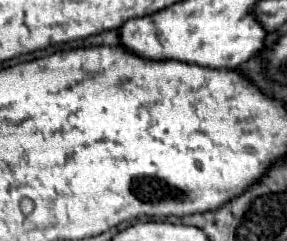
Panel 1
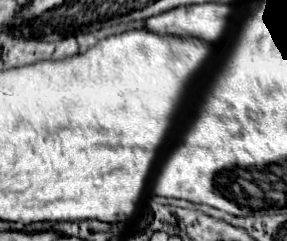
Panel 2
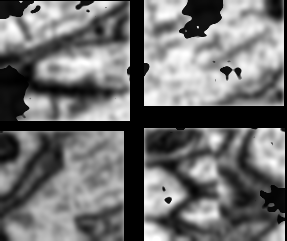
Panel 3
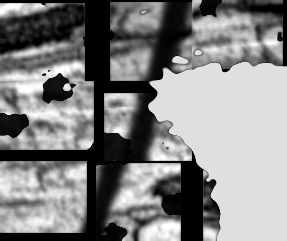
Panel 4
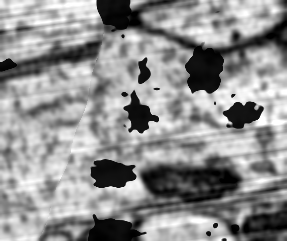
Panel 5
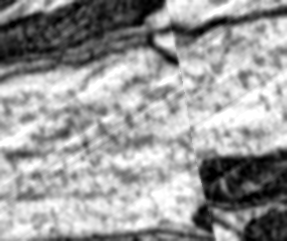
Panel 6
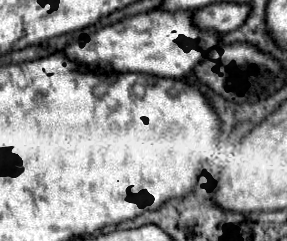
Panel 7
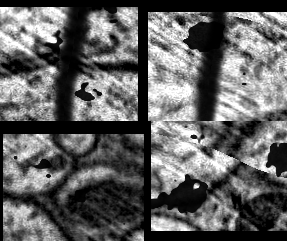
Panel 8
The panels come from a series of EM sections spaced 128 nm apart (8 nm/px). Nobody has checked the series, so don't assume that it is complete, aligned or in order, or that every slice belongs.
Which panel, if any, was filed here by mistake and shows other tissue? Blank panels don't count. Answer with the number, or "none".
none

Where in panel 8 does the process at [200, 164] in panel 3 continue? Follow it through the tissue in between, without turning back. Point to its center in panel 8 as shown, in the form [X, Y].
[78, 140]

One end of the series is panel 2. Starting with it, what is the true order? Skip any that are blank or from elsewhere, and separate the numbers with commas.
2, 6, 4, 5, 1, 8, 7, 3

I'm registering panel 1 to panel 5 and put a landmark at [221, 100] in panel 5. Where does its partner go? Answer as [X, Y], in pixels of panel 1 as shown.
[215, 113]

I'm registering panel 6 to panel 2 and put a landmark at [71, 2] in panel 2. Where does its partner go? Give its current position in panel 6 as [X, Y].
[83, 10]

